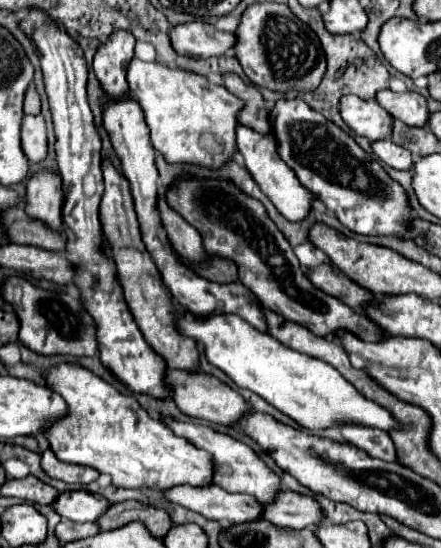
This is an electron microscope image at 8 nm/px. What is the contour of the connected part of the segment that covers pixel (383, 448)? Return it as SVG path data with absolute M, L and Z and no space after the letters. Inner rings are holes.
M355 423L337 425L341 435L355 447L363 449L367 455L381 461L395 461L395 447L389 433L377 427L361 427Z

